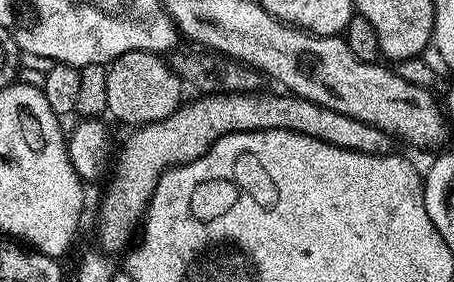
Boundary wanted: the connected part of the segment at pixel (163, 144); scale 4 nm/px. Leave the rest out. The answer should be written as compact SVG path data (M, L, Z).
M260 90L254 95L203 95L196 103L188 102L180 106L168 119L134 128L130 132L131 136L123 143L123 152L119 151L114 160L115 180L108 185L107 192L103 195L103 204L99 207L99 219L103 222L99 227L99 235L104 243L102 246L108 252L115 251L118 247L126 248L131 226L134 223L136 226L146 214L147 203L151 200L151 194L154 193L163 172L206 155L208 148L233 131L285 129L301 133L305 137L313 137L317 141L325 141L345 151L356 151L365 155L385 155L392 150L392 136L373 125L365 125L365 121L345 117L345 113L325 109L325 105L317 105L300 95L274 95L267 90Z

